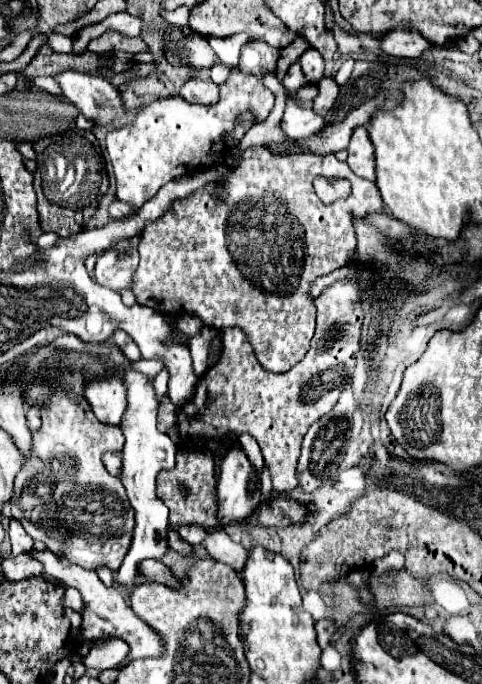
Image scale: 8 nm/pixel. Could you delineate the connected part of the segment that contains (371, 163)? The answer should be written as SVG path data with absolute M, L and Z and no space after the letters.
M357 127L351 135L347 147L349 167L363 179L375 183L375 147L371 147L371 137L367 127Z

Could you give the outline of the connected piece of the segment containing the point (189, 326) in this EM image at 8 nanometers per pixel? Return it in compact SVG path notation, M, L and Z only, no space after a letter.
M183 315L179 321L177 321L177 329L181 331L181 333L185 333L189 339L191 337L195 337L201 329L203 329L203 321L197 317L197 315Z

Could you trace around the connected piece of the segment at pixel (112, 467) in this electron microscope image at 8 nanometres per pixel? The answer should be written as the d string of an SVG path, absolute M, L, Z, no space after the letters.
M107 453L107 455L103 457L103 463L107 465L107 471L109 471L109 473L119 475L119 467L121 467L119 459L121 459L121 453Z

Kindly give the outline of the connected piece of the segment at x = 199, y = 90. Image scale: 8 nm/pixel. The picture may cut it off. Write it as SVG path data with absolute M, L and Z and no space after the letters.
M189 79L181 87L181 97L187 103L201 103L201 105L213 105L219 99L219 87L211 79Z

